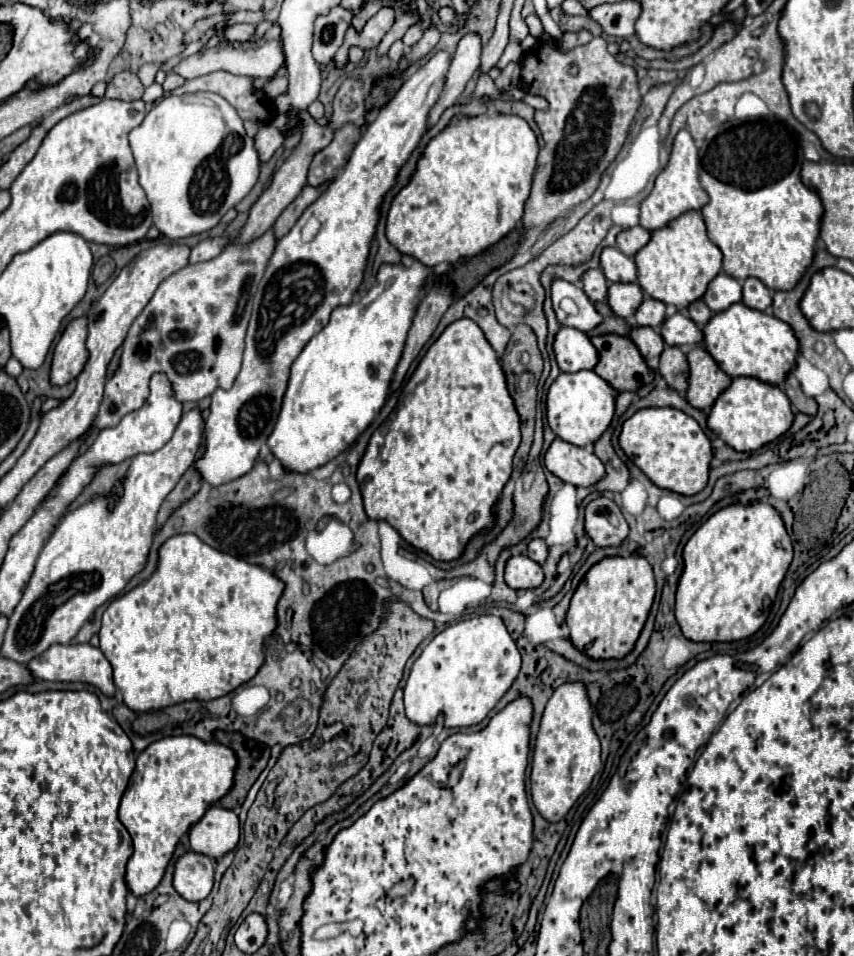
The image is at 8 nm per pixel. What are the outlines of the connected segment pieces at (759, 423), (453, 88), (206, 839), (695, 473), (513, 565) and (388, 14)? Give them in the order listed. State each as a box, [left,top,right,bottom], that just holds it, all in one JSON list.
[[707,376,793,452],[429,32,483,126],[189,806,239,858],[619,408,713,496],[505,556,543,590],[335,8,395,66]]

